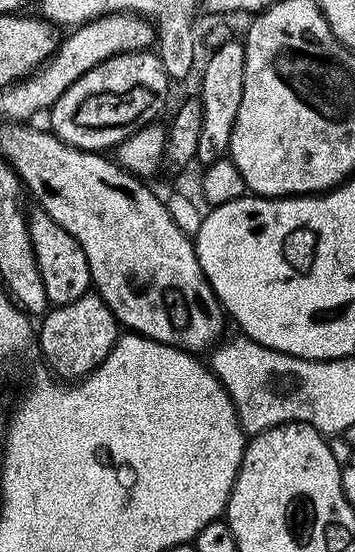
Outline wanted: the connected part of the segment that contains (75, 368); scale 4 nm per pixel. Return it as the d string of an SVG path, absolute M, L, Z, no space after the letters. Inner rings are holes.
M95 293L78 297L78 301L53 306L38 323L38 347L40 343L40 351L53 371L49 372L60 381L79 381L95 371L102 361L106 361L117 338L118 324L114 313Z

